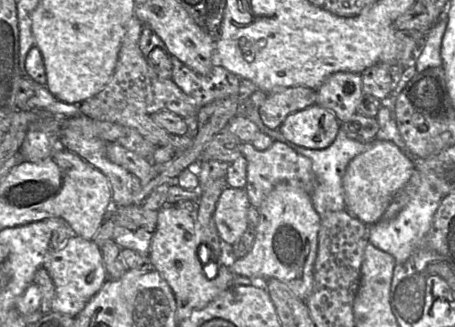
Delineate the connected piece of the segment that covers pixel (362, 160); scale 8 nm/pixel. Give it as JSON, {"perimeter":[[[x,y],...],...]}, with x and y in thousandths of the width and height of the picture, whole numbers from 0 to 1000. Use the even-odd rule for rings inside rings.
{"perimeter":[[[818,428],[804,462],[767,495],[754,532],[758,642],[809,691],[829,682],[864,602],[901,547],[908,514],[908,483],[886,468],[864,434]]]}

